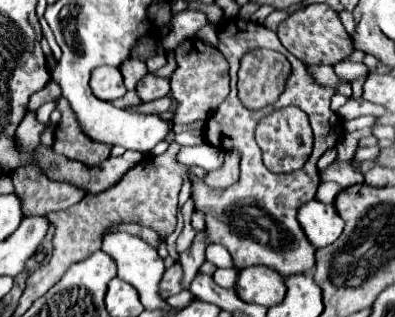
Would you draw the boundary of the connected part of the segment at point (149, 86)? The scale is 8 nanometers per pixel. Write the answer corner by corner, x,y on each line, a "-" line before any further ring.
146,74
138,86
136,92
140,96
142,102
152,102
156,98
162,98
166,94
170,94
170,86
168,86
168,78
158,78
154,74

